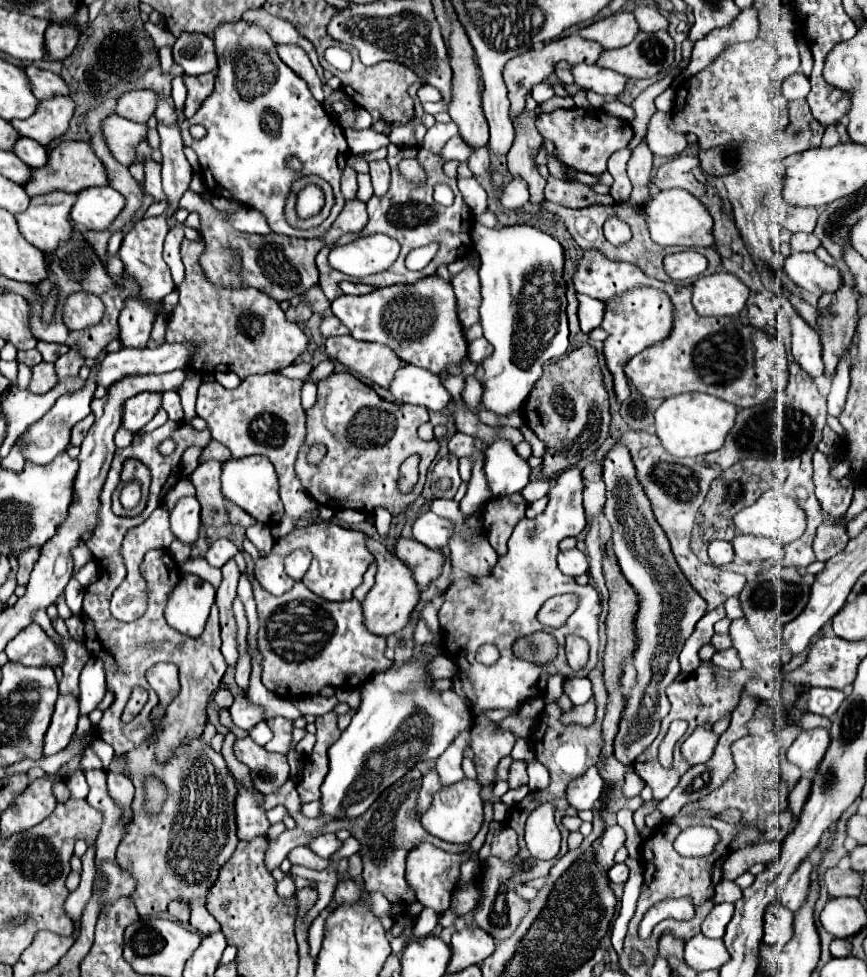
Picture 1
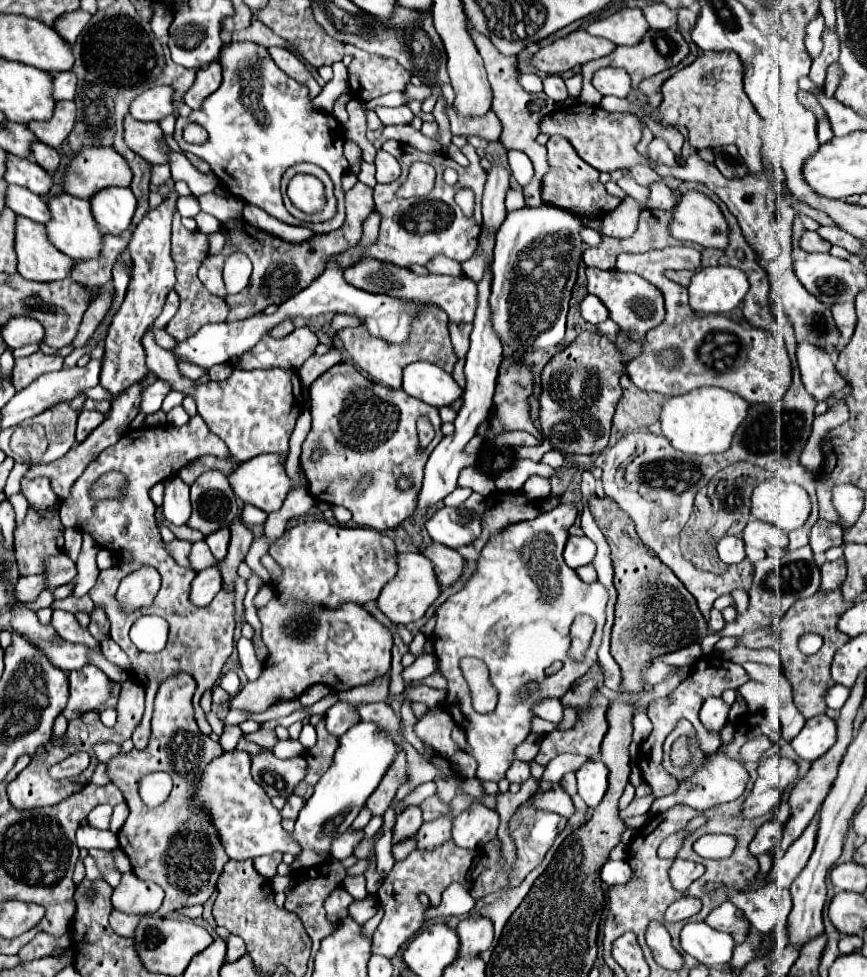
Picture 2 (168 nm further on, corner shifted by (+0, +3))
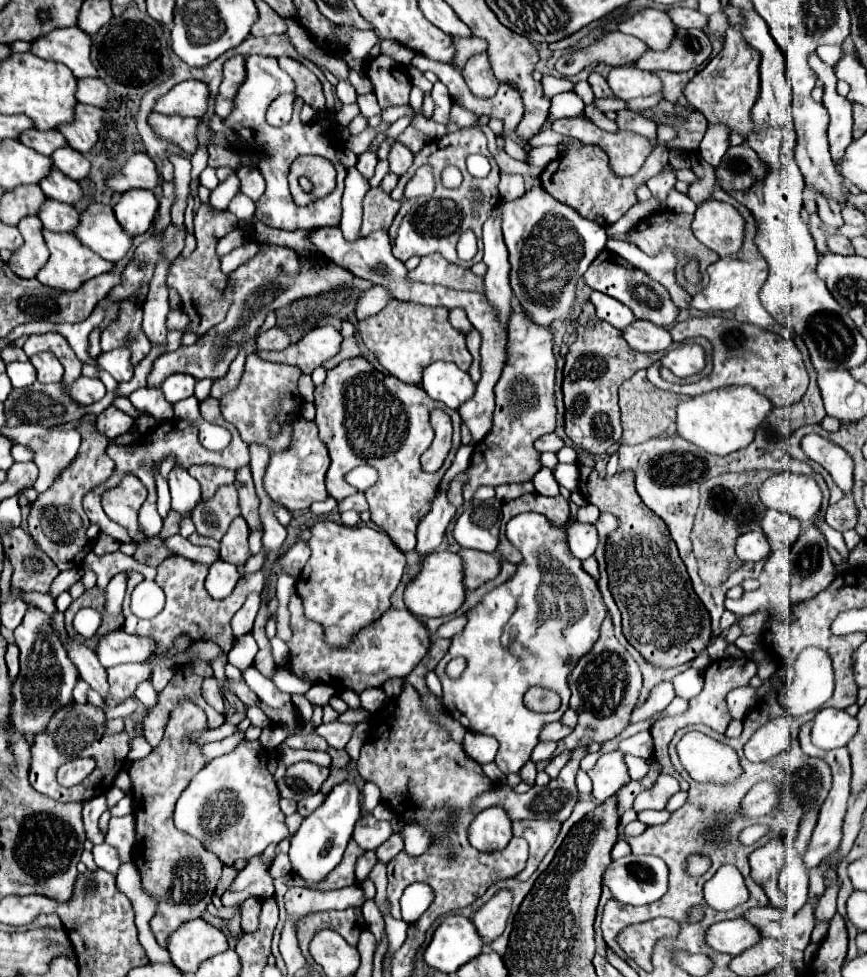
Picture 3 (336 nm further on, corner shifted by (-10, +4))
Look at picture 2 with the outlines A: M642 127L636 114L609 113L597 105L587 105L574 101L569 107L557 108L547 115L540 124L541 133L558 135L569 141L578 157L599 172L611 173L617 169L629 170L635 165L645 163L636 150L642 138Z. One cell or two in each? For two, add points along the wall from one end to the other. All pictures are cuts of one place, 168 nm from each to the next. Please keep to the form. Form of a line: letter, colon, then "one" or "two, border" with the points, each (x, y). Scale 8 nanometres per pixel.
A: one

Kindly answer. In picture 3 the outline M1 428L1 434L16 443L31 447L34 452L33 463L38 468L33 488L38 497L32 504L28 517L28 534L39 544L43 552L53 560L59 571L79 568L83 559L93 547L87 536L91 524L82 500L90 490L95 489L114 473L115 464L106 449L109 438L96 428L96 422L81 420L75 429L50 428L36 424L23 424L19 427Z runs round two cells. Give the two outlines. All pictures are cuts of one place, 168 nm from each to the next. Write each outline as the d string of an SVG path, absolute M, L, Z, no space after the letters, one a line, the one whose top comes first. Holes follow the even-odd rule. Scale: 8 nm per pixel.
M81 420L77 423L76 429L81 436L77 455L62 473L59 473L56 482L46 492L38 494L37 500L30 503L28 517L28 534L53 560L59 571L79 568L83 559L91 552L93 541L87 536L91 522L85 513L82 500L90 490L111 478L115 470L113 460L106 453L110 440L99 432L96 422Z
M23 424L13 428L8 428L7 425L5 425L4 427L5 428L1 428L2 435L5 435L12 441L16 441L16 443L29 446L33 450L34 460L32 462L35 463L36 468L38 468L38 476L36 476L33 488L38 494L46 492L46 490L56 482L59 473L62 473L64 468L74 460L81 444L81 436L76 428L65 431L58 427L47 429L36 424Z

